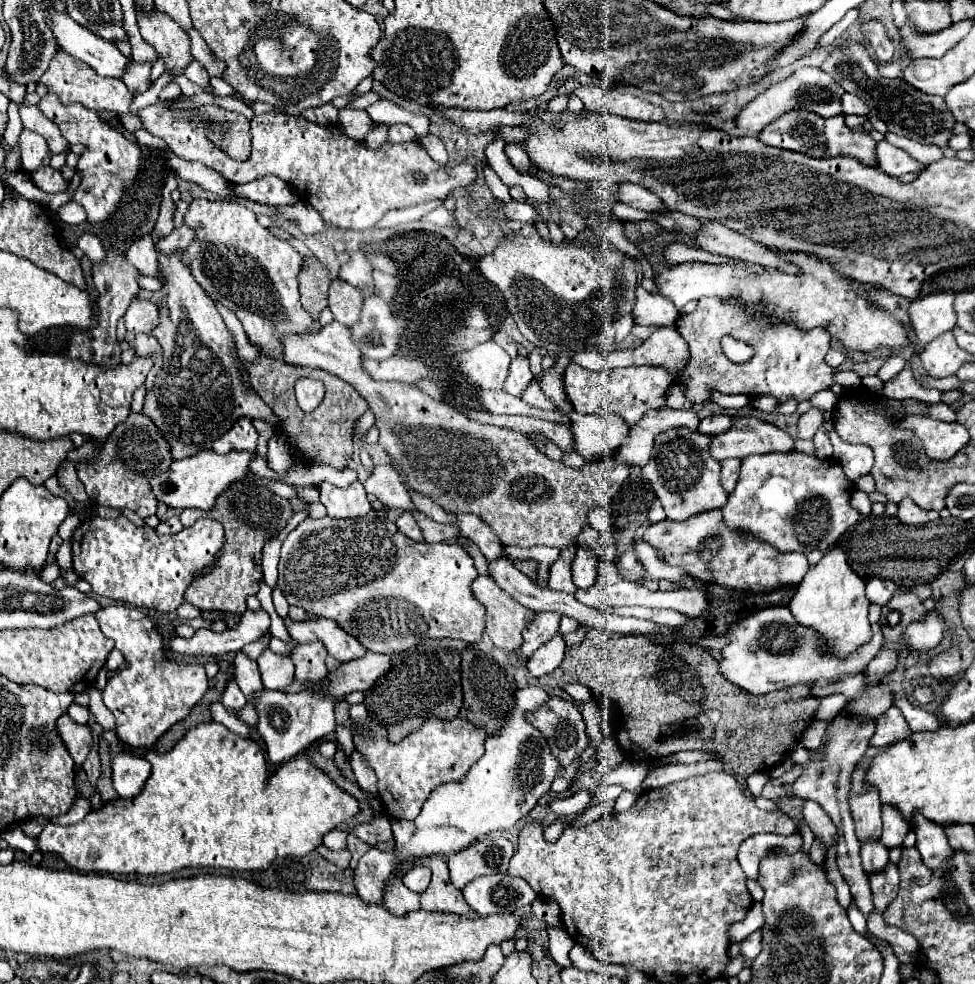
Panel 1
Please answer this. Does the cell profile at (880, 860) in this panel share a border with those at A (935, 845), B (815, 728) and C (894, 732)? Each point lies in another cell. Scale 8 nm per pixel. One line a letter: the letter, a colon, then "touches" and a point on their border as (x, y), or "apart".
A: apart
B: apart
C: apart

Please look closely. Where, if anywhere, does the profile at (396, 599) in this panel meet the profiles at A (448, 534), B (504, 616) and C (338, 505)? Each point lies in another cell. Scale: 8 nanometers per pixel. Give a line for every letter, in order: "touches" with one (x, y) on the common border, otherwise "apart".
A: touches (439, 542)
B: touches (479, 602)
C: touches (348, 517)

